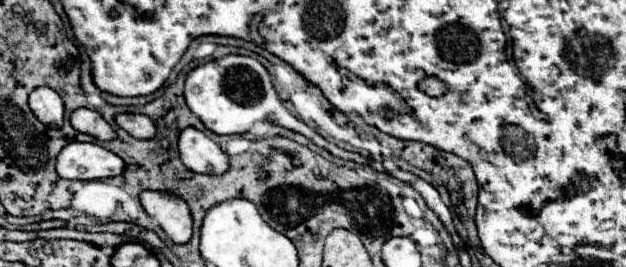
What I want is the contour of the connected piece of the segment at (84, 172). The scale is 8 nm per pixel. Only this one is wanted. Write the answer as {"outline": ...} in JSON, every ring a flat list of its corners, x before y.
{"outline":[[70,142,58,154,58,176,66,180,104,180,122,174,124,160,114,152,88,142]]}

